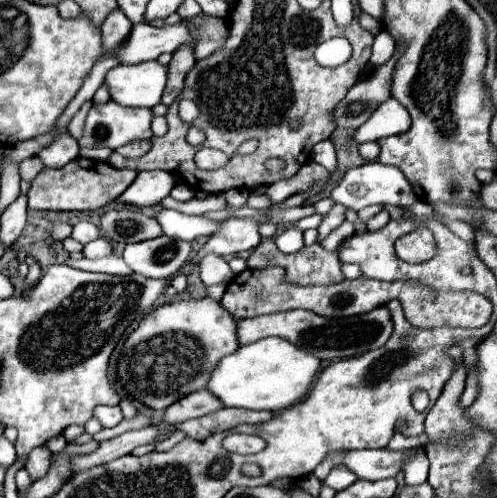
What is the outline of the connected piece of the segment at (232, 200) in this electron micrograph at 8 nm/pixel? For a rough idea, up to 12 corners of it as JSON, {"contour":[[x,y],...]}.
{"contour":[[231,189],[225,193],[227,203],[235,208],[246,205],[249,192]]}

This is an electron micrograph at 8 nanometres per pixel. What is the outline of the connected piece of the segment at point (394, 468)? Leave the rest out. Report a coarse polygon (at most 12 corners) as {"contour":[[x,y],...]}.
{"contour":[[334,451],[314,469],[324,481],[342,465],[358,479],[396,477],[404,451]]}

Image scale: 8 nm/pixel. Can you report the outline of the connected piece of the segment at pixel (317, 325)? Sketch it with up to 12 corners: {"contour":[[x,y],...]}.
{"contour":[[386,307],[326,319],[296,309],[236,319],[240,345],[282,337],[336,359],[382,347]]}

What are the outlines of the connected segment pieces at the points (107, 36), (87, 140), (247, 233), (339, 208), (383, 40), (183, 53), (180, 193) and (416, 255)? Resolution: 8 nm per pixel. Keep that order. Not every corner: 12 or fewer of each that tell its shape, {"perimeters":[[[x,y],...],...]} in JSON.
{"perimeters":[[[116,9],[102,23],[108,49],[116,47],[130,33],[132,23]],[[94,105],[78,145],[118,149],[150,139],[152,111]],[[226,219],[192,265],[206,253],[230,257],[260,243],[260,221]],[[334,205],[318,227],[316,243],[344,221],[344,205]],[[388,31],[374,39],[370,63],[380,67],[396,51],[394,39]],[[178,47],[168,65],[164,105],[184,87],[184,77],[196,59],[192,47]],[[178,183],[172,193],[178,201],[188,201],[194,197],[194,191]],[[416,229],[396,241],[396,253],[420,263],[436,253],[428,229]]]}

